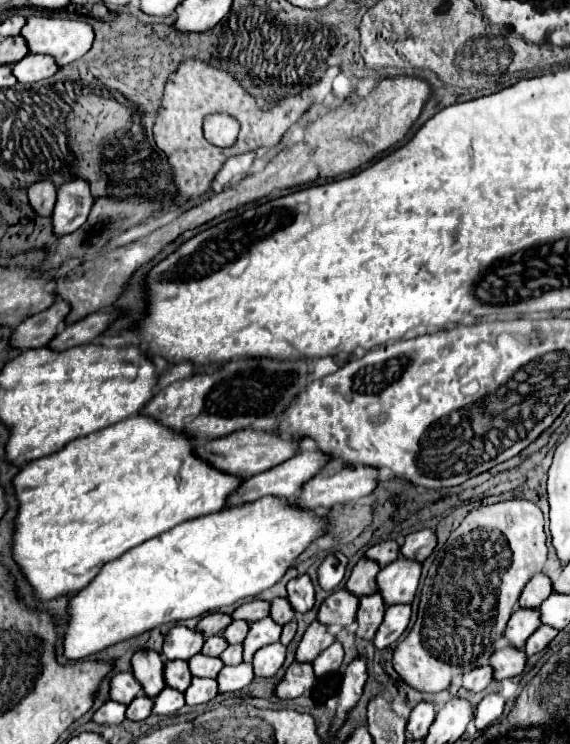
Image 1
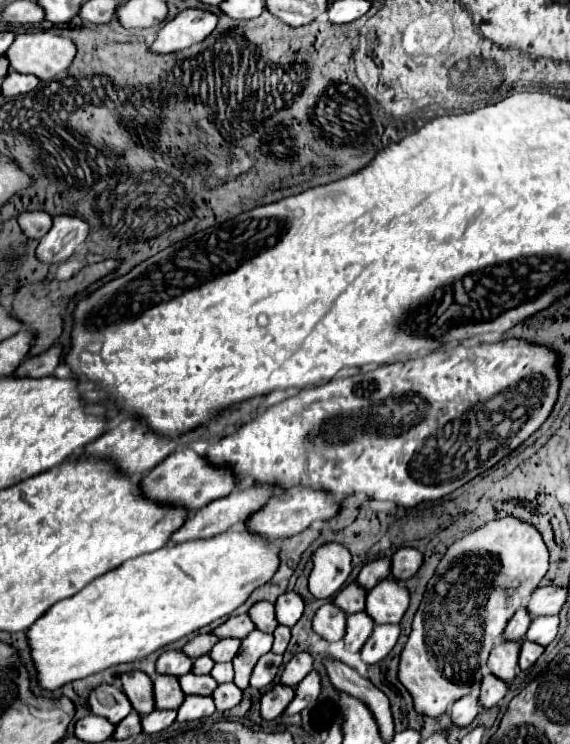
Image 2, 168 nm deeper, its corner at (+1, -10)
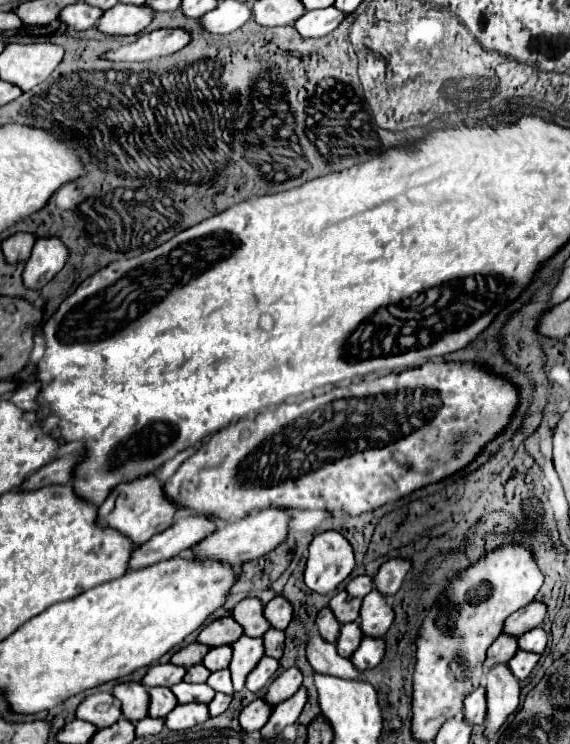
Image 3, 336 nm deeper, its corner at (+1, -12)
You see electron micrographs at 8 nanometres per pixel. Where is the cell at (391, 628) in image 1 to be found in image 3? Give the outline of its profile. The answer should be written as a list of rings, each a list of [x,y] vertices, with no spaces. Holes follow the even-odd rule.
[[[365,636],[361,640],[361,646],[353,652],[351,656],[351,662],[361,668],[361,670],[367,670],[367,668],[375,668],[385,656],[385,640],[383,638],[371,638],[371,636]]]

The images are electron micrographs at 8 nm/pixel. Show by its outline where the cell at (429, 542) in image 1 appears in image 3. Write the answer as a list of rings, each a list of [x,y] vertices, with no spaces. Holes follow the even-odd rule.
[[[405,558],[387,560],[379,568],[377,576],[373,578],[377,590],[381,594],[385,594],[385,596],[393,596],[401,588],[401,584],[403,584],[403,580],[405,580],[409,570],[411,570],[411,560],[405,560]]]

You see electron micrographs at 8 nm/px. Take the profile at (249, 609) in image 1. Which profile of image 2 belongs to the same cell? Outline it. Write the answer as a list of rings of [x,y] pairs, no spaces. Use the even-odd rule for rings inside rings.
[[[239,614],[239,616],[233,616],[233,618],[229,618],[227,622],[223,622],[221,626],[217,626],[215,630],[213,630],[213,634],[217,636],[217,638],[239,638],[239,640],[243,640],[249,632],[253,632],[255,630],[255,626],[253,626],[253,622],[251,622],[251,618],[247,616],[247,614]]]

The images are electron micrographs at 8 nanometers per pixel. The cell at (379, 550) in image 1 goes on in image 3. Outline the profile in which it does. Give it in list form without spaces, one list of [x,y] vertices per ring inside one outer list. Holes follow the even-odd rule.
[[[357,576],[353,578],[349,584],[347,584],[347,592],[351,596],[357,596],[357,598],[363,598],[369,590],[373,590],[373,578],[371,576]]]

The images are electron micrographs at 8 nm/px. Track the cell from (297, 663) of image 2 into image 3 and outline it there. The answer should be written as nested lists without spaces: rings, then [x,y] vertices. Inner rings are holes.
[[[291,666],[289,670],[285,670],[283,674],[279,674],[279,676],[273,680],[273,684],[271,684],[269,690],[267,690],[265,700],[267,700],[269,704],[279,704],[279,702],[283,702],[283,700],[287,700],[289,696],[293,696],[293,694],[299,690],[301,682],[303,682],[301,670],[299,670],[297,666]]]

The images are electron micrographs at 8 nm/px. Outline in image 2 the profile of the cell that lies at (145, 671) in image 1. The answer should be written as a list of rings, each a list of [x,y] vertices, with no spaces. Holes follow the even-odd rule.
[[[127,672],[121,676],[123,692],[129,698],[133,710],[137,714],[149,714],[155,710],[153,702],[153,682],[145,672]]]

